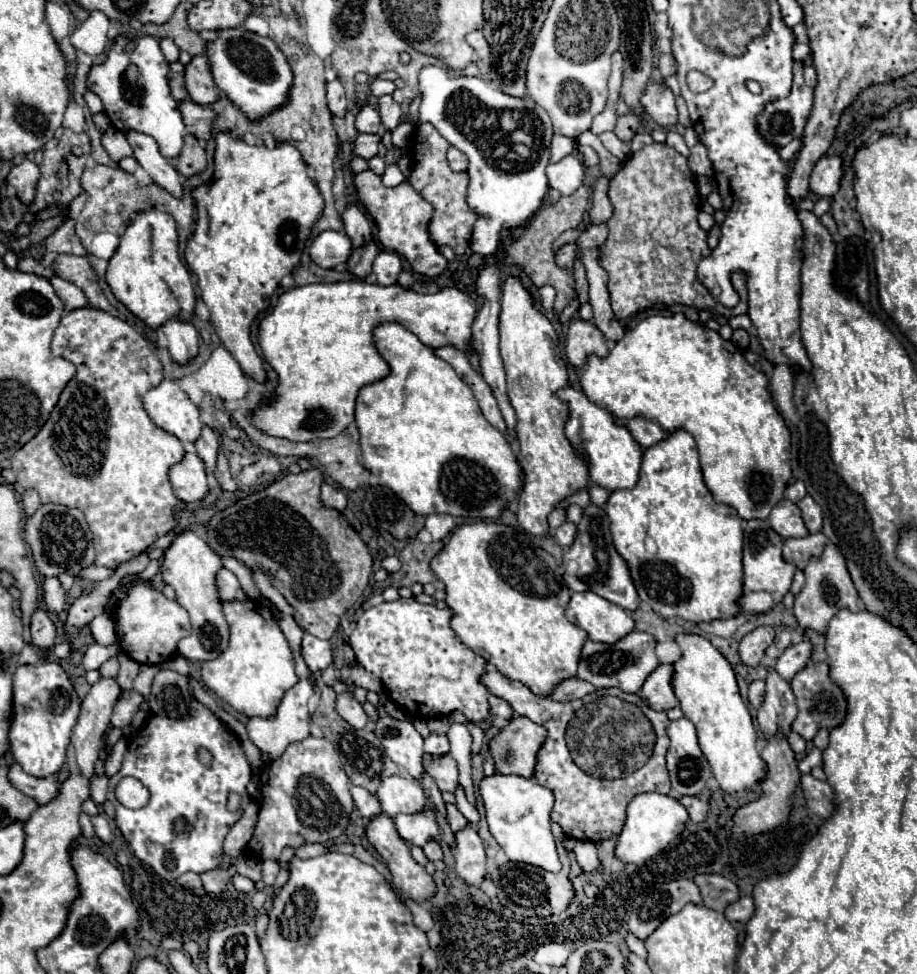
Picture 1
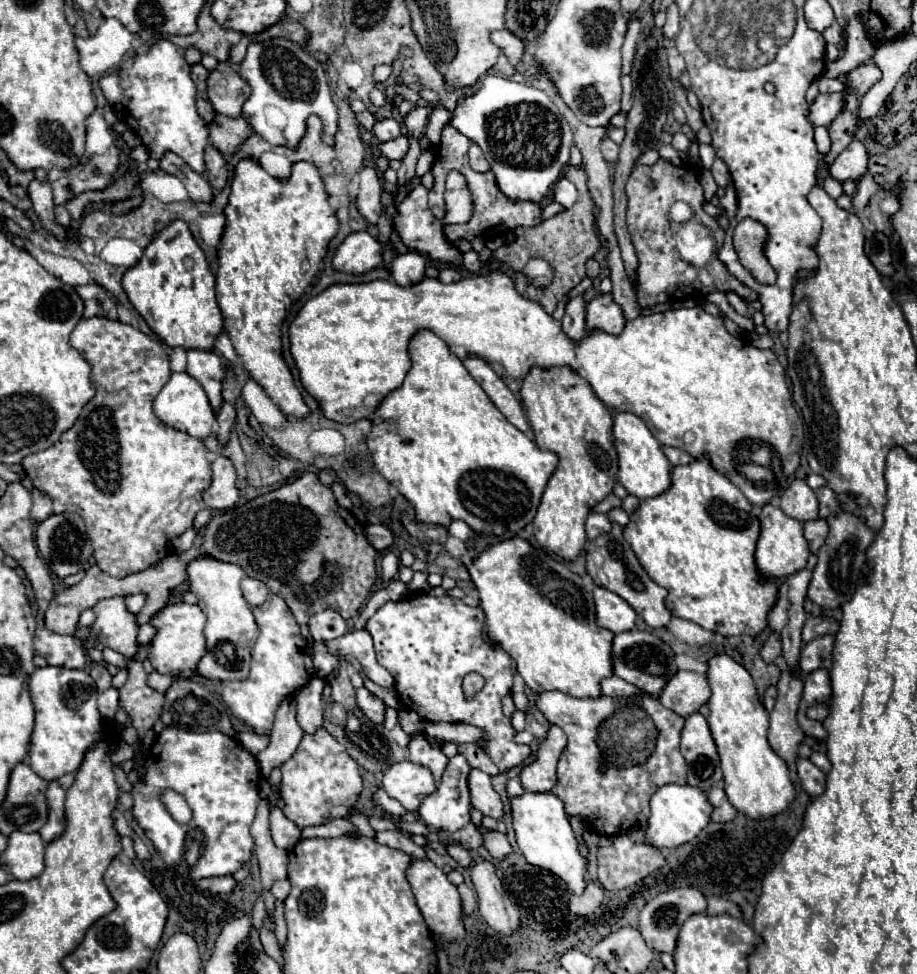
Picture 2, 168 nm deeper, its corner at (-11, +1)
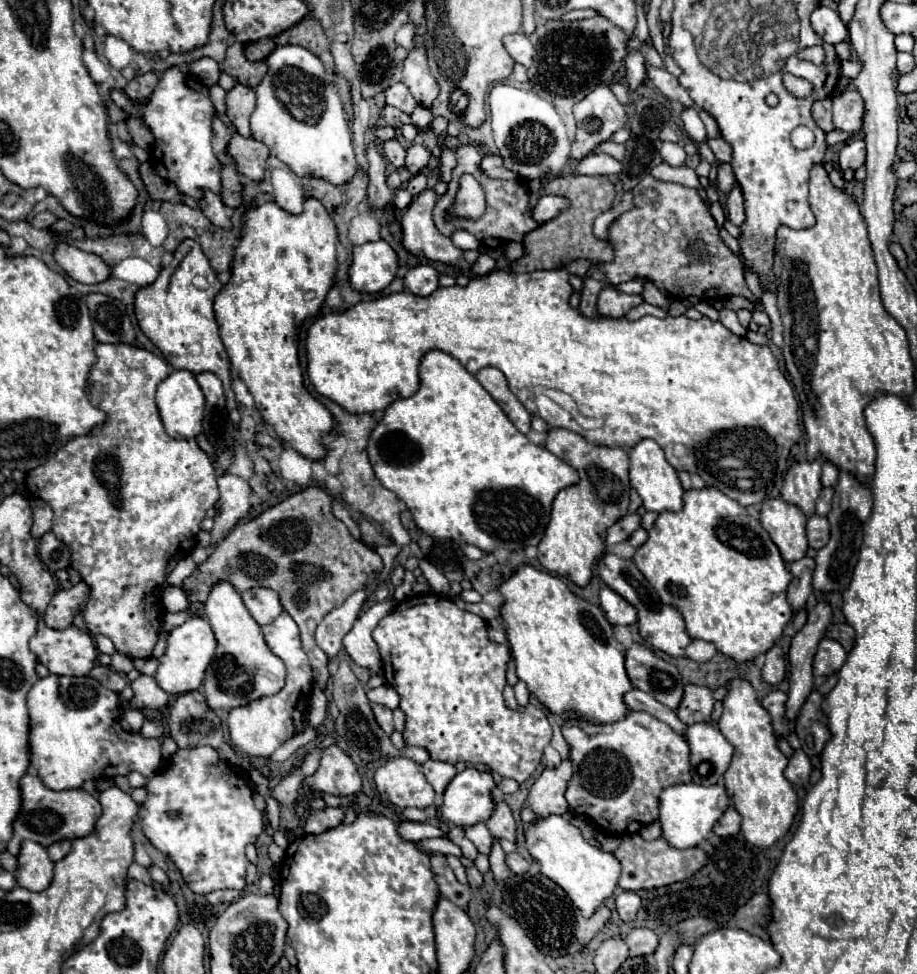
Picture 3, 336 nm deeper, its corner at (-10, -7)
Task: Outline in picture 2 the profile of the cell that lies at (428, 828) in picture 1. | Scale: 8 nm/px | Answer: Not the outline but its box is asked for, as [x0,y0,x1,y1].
[418,754,470,834]

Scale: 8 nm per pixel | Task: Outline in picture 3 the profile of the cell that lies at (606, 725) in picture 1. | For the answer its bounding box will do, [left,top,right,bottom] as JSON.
[563,712,691,836]

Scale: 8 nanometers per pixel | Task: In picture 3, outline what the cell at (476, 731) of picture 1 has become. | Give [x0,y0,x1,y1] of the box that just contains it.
[485,802,517,842]

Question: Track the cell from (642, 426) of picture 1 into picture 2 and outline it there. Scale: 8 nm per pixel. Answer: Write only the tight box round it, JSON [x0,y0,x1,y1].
[662,446,692,466]

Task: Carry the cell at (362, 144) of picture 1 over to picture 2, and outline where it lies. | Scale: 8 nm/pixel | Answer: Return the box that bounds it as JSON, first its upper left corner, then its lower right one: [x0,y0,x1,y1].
[378,136,408,160]

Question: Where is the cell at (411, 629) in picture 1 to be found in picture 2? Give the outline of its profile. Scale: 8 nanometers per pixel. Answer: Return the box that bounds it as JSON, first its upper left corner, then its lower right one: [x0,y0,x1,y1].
[366,594,530,772]

